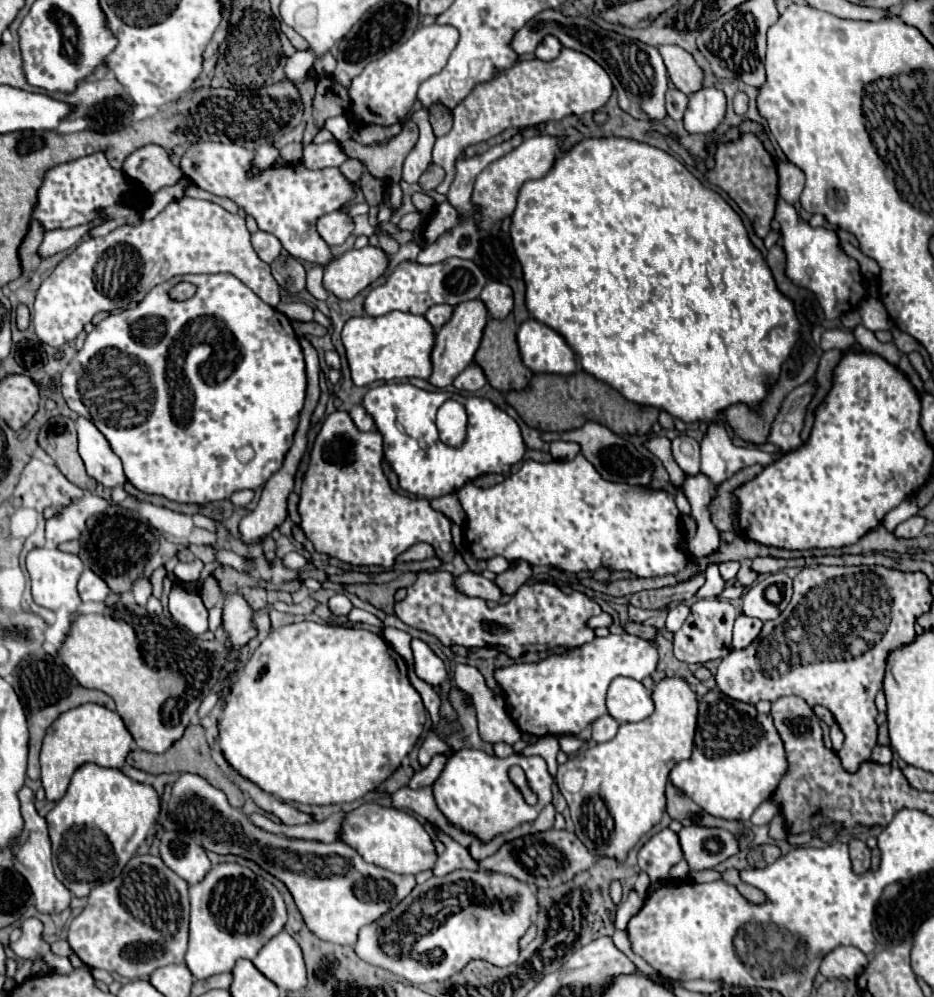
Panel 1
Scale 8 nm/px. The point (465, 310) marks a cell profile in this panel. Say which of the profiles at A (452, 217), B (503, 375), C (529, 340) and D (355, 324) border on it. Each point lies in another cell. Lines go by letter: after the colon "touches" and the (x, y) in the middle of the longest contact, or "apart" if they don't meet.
A: apart
B: touches (481, 338)
C: apart
D: touches (431, 353)

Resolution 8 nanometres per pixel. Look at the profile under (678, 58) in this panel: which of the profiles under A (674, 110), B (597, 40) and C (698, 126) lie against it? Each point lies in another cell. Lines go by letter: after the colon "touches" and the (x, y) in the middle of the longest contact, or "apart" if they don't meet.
A: touches (679, 89)
B: touches (664, 64)
C: touches (695, 91)

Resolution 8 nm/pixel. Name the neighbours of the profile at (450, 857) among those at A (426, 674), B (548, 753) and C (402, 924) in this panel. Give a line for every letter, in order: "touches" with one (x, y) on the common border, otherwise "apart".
A: apart
B: apart
C: touches (456, 869)

